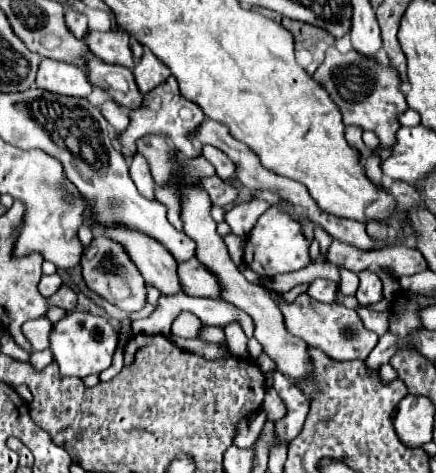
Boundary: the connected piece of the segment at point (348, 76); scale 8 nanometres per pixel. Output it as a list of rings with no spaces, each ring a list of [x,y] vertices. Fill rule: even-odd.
[[[330,46],[326,50],[324,62],[318,66],[312,78],[326,88],[338,110],[342,110],[344,126],[360,126],[363,130],[376,132],[380,138],[380,148],[394,144],[396,130],[400,128],[398,114],[408,108],[406,98],[400,92],[400,78],[394,68],[372,68],[372,62],[362,58],[354,50],[342,54],[334,46]]]

